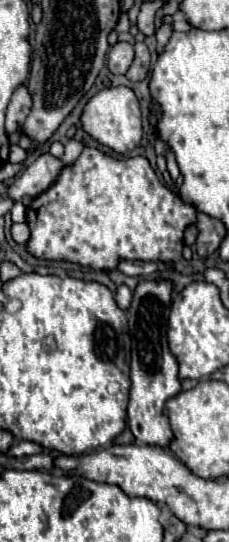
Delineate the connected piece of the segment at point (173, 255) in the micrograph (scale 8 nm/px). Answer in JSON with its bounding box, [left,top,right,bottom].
[26,146,196,272]

